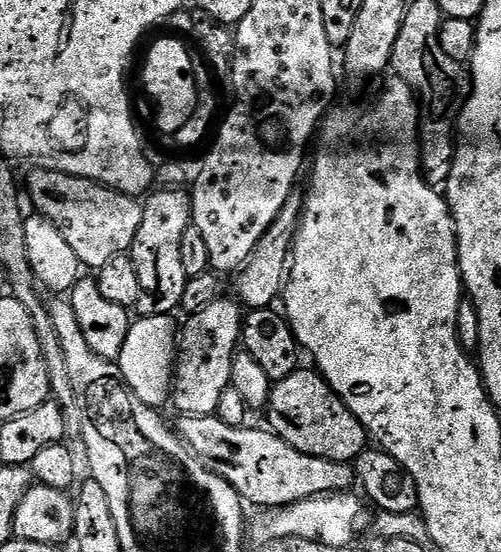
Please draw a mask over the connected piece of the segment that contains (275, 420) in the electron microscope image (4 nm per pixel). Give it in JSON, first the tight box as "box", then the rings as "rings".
{"box":[265,366,369,464],"rings":[[[301,366],[293,374],[289,374],[289,378],[274,381],[271,397],[267,399],[265,409],[267,420],[271,423],[268,424],[270,431],[289,442],[289,446],[301,450],[301,454],[325,458],[338,464],[351,464],[362,452],[368,451],[369,437],[365,426],[361,426],[361,422],[351,413],[349,406],[345,406],[343,399],[327,385],[325,377],[319,375],[318,371],[308,368]]]}

